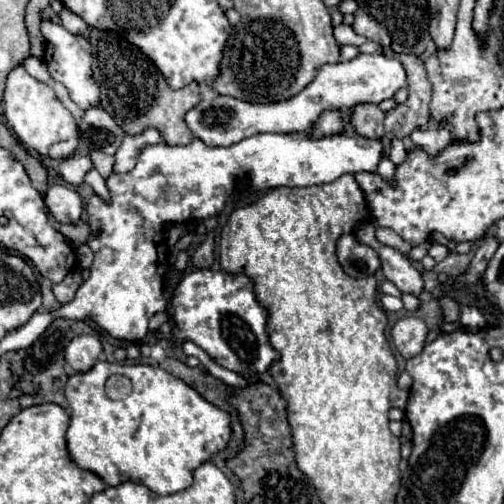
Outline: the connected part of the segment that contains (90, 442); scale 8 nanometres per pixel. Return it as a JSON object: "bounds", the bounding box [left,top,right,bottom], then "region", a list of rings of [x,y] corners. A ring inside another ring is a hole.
{"bounds":[65,335,233,494],"region":[[[79,335],[67,346],[65,360],[75,372],[87,374],[73,374],[67,380],[65,396],[71,410],[71,424],[67,430],[67,446],[71,460],[83,468],[91,470],[107,486],[121,486],[123,482],[139,482],[155,494],[175,494],[185,490],[193,482],[193,470],[199,468],[203,462],[209,462],[217,452],[223,452],[229,446],[233,428],[231,428],[231,414],[221,410],[219,406],[207,402],[197,390],[187,386],[183,380],[175,378],[167,370],[149,364],[119,364],[99,360],[103,356],[101,342],[96,335]],[[111,374],[123,374],[131,380],[133,390],[123,400],[111,400],[105,394],[105,382]]]}

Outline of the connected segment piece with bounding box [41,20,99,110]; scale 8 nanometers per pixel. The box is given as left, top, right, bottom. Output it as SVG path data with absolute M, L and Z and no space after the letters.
M51 20L41 22L41 34L43 34L45 42L47 42L43 58L45 58L47 66L49 66L49 74L57 82L67 86L71 100L79 108L87 110L89 106L99 104L99 86L93 80L93 72L91 72L91 46L89 46L89 42L81 34L71 34L61 24L51 22Z

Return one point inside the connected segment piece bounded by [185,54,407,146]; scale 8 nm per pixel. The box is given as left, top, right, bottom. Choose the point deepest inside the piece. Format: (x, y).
(224, 120)

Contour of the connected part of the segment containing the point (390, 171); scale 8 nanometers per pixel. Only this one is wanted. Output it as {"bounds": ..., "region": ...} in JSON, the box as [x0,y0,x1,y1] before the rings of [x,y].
{"bounds":[379,156,397,186],"region":[[[385,156],[383,158],[383,162],[379,164],[379,174],[381,174],[381,178],[387,182],[387,184],[391,184],[391,186],[395,186],[397,182],[395,182],[395,166],[393,166],[393,162]]]}

